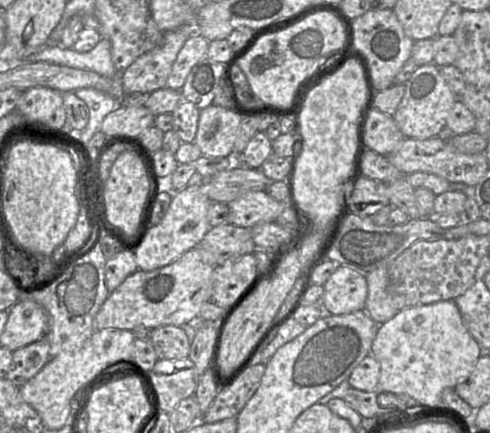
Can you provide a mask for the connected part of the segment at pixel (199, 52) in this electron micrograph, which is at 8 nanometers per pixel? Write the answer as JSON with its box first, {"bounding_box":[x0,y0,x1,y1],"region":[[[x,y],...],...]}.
{"bounding_box":[167,34,209,89],"region":[[[193,34],[185,41],[173,63],[167,80],[168,88],[182,89],[191,69],[207,57],[208,46],[209,41],[201,34]]]}

